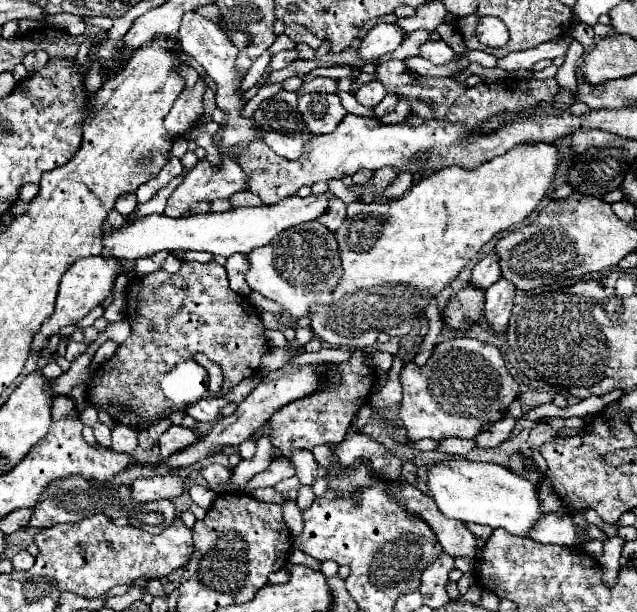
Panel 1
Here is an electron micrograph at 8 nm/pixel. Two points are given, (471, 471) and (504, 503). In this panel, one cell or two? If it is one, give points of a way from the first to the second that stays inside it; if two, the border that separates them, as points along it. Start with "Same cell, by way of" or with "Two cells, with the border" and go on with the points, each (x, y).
Same cell, by way of (487, 489)

